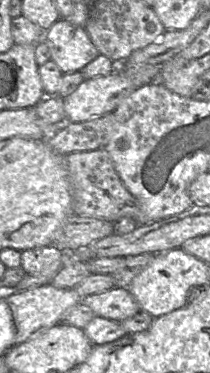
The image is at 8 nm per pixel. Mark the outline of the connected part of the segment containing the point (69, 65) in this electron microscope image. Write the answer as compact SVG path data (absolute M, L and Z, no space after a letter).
M60 18L45 31L42 41L47 44L51 60L58 65L63 74L81 71L100 54L86 29L73 25L66 19Z

